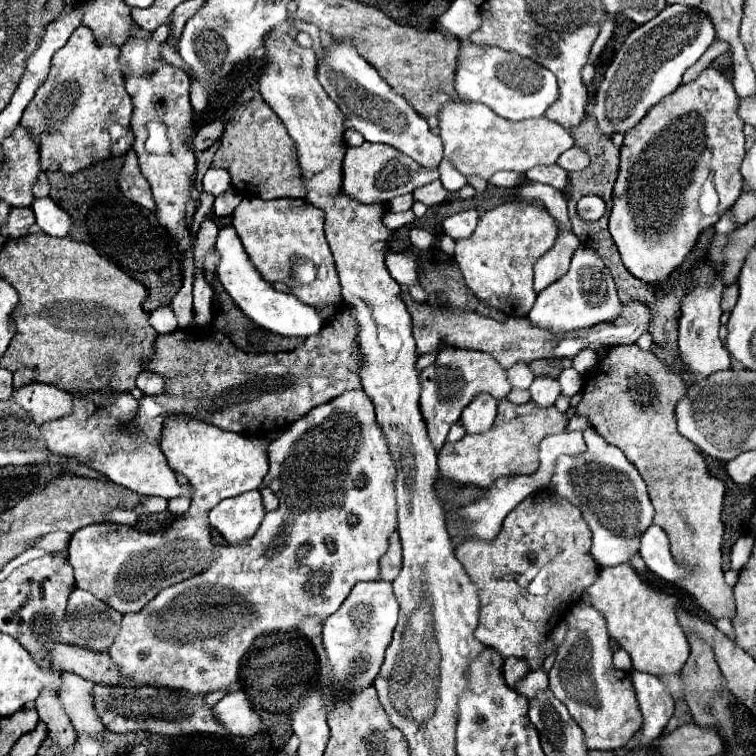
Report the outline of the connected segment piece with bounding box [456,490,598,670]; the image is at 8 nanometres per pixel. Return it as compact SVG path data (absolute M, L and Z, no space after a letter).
M548 490L534 492L524 502L520 502L506 516L500 534L492 542L466 540L460 544L456 548L456 558L462 562L464 570L476 584L480 598L480 624L474 636L484 646L498 650L504 658L522 658L530 664L532 670L538 668L542 662L540 642L552 634L552 630L564 620L566 612L582 598L584 588L588 588L598 576L598 566L590 554L590 546L592 532L580 510L562 496Z

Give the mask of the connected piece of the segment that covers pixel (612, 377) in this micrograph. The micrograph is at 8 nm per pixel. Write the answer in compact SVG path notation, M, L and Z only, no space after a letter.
M638 344L632 346L612 346L596 364L596 368L588 374L582 400L576 406L576 414L590 420L590 424L596 428L596 432L612 446L618 446L632 464L636 464L640 476L648 484L648 494L654 504L656 516L654 524L658 524L670 538L670 550L678 564L694 566L696 572L680 582L676 582L682 590L692 594L700 608L704 608L714 620L722 616L734 616L734 596L732 588L724 582L722 572L722 536L724 536L724 524L722 524L722 502L724 502L724 482L710 474L706 460L702 452L688 442L676 428L676 404L686 392L686 382L672 372L670 368L664 368L660 360L638 348Z

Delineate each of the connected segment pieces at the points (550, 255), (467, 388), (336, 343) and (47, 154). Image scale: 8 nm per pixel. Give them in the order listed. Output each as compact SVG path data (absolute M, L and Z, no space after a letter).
M562 230L556 238L556 244L552 246L550 252L546 252L542 258L538 258L534 266L534 290L542 292L546 286L556 282L568 272L570 258L574 250L580 246L578 236L572 230Z
M444 348L440 350L436 362L422 370L422 394L420 394L420 410L428 426L428 436L436 450L446 442L450 426L460 420L462 410L480 394L488 392L498 400L506 398L510 392L510 384L506 380L506 370L486 352L462 350L462 348Z
M342 306L334 318L334 322L326 324L320 334L306 338L302 346L292 352L274 352L274 354L252 354L236 348L228 336L224 336L216 328L186 328L170 334L162 334L156 340L156 354L150 364L144 368L148 372L158 372L166 376L166 390L158 396L140 398L134 430L144 434L146 440L160 444L162 440L162 424L168 416L190 416L208 424L214 424L222 430L238 432L244 436L264 438L270 432L284 430L298 418L302 418L308 410L326 404L328 400L348 392L362 388L360 384L360 356L356 350L356 320L350 310Z
M80 26L52 58L48 80L24 110L22 122L40 142L42 164L58 164L64 174L88 168L96 160L120 156L132 148L132 100L118 68L120 46L98 42L88 26Z

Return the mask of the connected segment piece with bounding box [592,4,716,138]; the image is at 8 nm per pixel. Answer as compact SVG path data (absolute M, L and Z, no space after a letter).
M670 4L656 18L632 30L608 66L596 92L592 116L596 118L602 134L610 138L614 132L626 134L632 130L654 104L682 84L682 74L708 50L714 40L716 32L708 14L684 4Z

